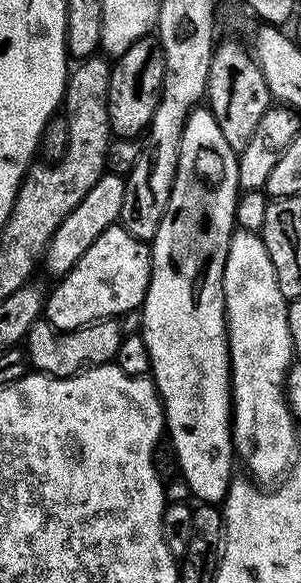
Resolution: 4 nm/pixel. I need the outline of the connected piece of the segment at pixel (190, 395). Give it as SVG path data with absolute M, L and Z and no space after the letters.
M208 108L192 110L183 124L183 134L179 140L179 160L177 161L177 175L175 184L171 188L171 200L165 209L163 220L159 224L159 232L155 232L151 243L153 252L153 275L149 281L149 287L145 293L145 300L140 307L141 328L140 333L147 344L147 352L151 352L151 381L157 388L157 395L161 398L161 404L165 408L165 430L167 431L168 445L175 452L177 457L177 469L180 477L185 479L190 495L201 504L224 503L230 484L235 480L233 474L233 462L235 466L235 451L233 449L233 424L231 415L233 413L233 400L229 384L229 333L225 327L225 297L223 296L223 272L225 261L229 251L229 241L235 229L233 217L239 197L237 184L237 155L238 151L227 144L223 137L223 131L215 120L215 116Z

